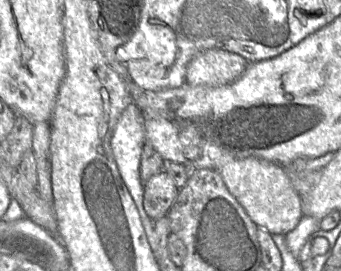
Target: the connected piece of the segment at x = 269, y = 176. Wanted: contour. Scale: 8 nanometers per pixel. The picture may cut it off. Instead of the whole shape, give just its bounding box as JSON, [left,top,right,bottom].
[218,157,302,235]

